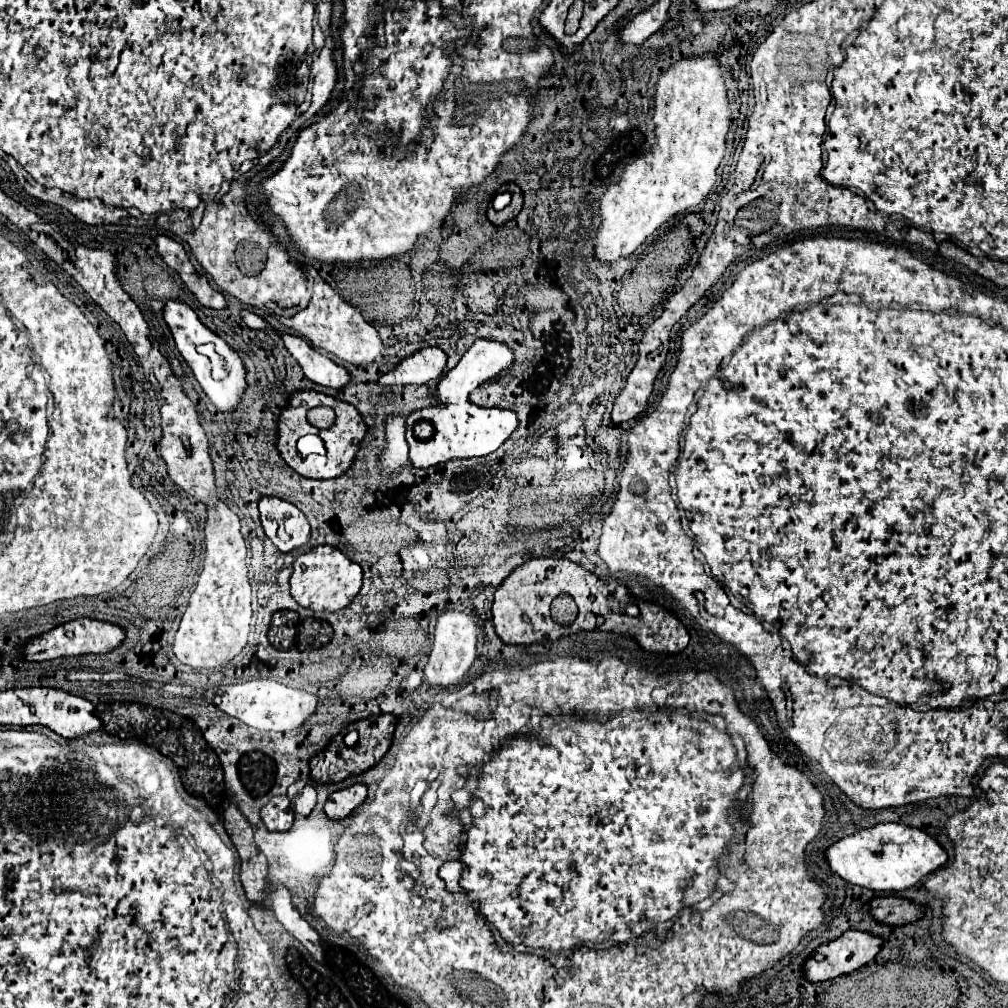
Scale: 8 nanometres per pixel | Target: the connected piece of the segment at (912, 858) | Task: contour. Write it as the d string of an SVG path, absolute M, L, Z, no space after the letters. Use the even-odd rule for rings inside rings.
M880 823L834 843L826 851L826 859L830 869L850 885L872 891L902 891L914 887L922 877L942 867L948 855L942 845L922 829L902 823ZM882 839L888 839L888 843L882 843Z

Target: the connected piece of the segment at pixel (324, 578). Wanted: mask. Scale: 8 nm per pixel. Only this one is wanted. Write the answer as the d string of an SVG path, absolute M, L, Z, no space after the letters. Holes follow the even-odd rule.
M330 545L312 547L310 551L302 553L298 561L300 559L304 559L306 565L294 569L294 575L292 575L294 579L290 577L290 583L294 583L290 593L302 607L308 607L312 611L338 611L338 609L344 609L362 587L362 567L358 563L352 563L336 547L330 547ZM302 593L314 593L314 595L302 595ZM312 597L316 601L312 601Z

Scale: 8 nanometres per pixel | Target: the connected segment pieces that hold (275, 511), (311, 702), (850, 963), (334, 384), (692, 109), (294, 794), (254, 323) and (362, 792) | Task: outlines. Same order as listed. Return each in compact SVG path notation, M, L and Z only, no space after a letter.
M262 497L258 509L264 533L280 551L288 553L310 539L308 521L292 503L278 497Z
M258 679L258 681L246 681L240 685L222 687L222 695L216 695L214 705L220 711L240 719L250 727L256 727L262 731L290 731L290 729L298 729L302 721L306 721L316 711L318 701L314 695L306 691L292 689L276 681Z
M846 931L842 937L818 947L806 961L804 975L812 983L852 973L870 963L882 949L884 939L866 931Z
M284 335L284 345L290 351L290 355L300 363L304 375L316 385L342 389L350 381L350 375L346 373L346 369L342 369L326 355L312 349L304 339L296 335Z
M704 53L702 57L684 57L668 67L656 83L654 89L654 147L628 163L620 179L610 185L600 197L600 229L596 233L594 255L600 263L610 265L612 261L620 261L630 257L656 229L668 223L674 215L692 211L714 187L716 169L724 157L726 135L732 125L732 111L728 105L728 89L724 85L720 61L714 53Z
M296 781L288 787L288 797L294 803L296 813L306 817L316 805L316 787L306 781Z
M242 311L242 319L244 319L244 323L246 323L248 327L252 327L252 329L266 329L266 327L270 327L264 319L260 319L258 315L254 315L252 311Z
M360 783L342 791L334 791L324 805L324 813L330 819L344 819L354 811L354 807L358 807L364 801L364 797L366 797L366 785Z

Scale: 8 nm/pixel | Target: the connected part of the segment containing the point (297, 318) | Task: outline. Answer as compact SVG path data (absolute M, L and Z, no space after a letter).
M316 277L310 285L310 301L306 307L302 307L294 317L286 319L286 327L298 331L300 335L308 337L308 341L324 349L338 359L352 363L352 365L362 365L362 363L372 363L380 359L382 355L382 341L378 337L378 331L364 321L358 309L354 309L350 303L346 303L330 285L326 285L320 277Z

